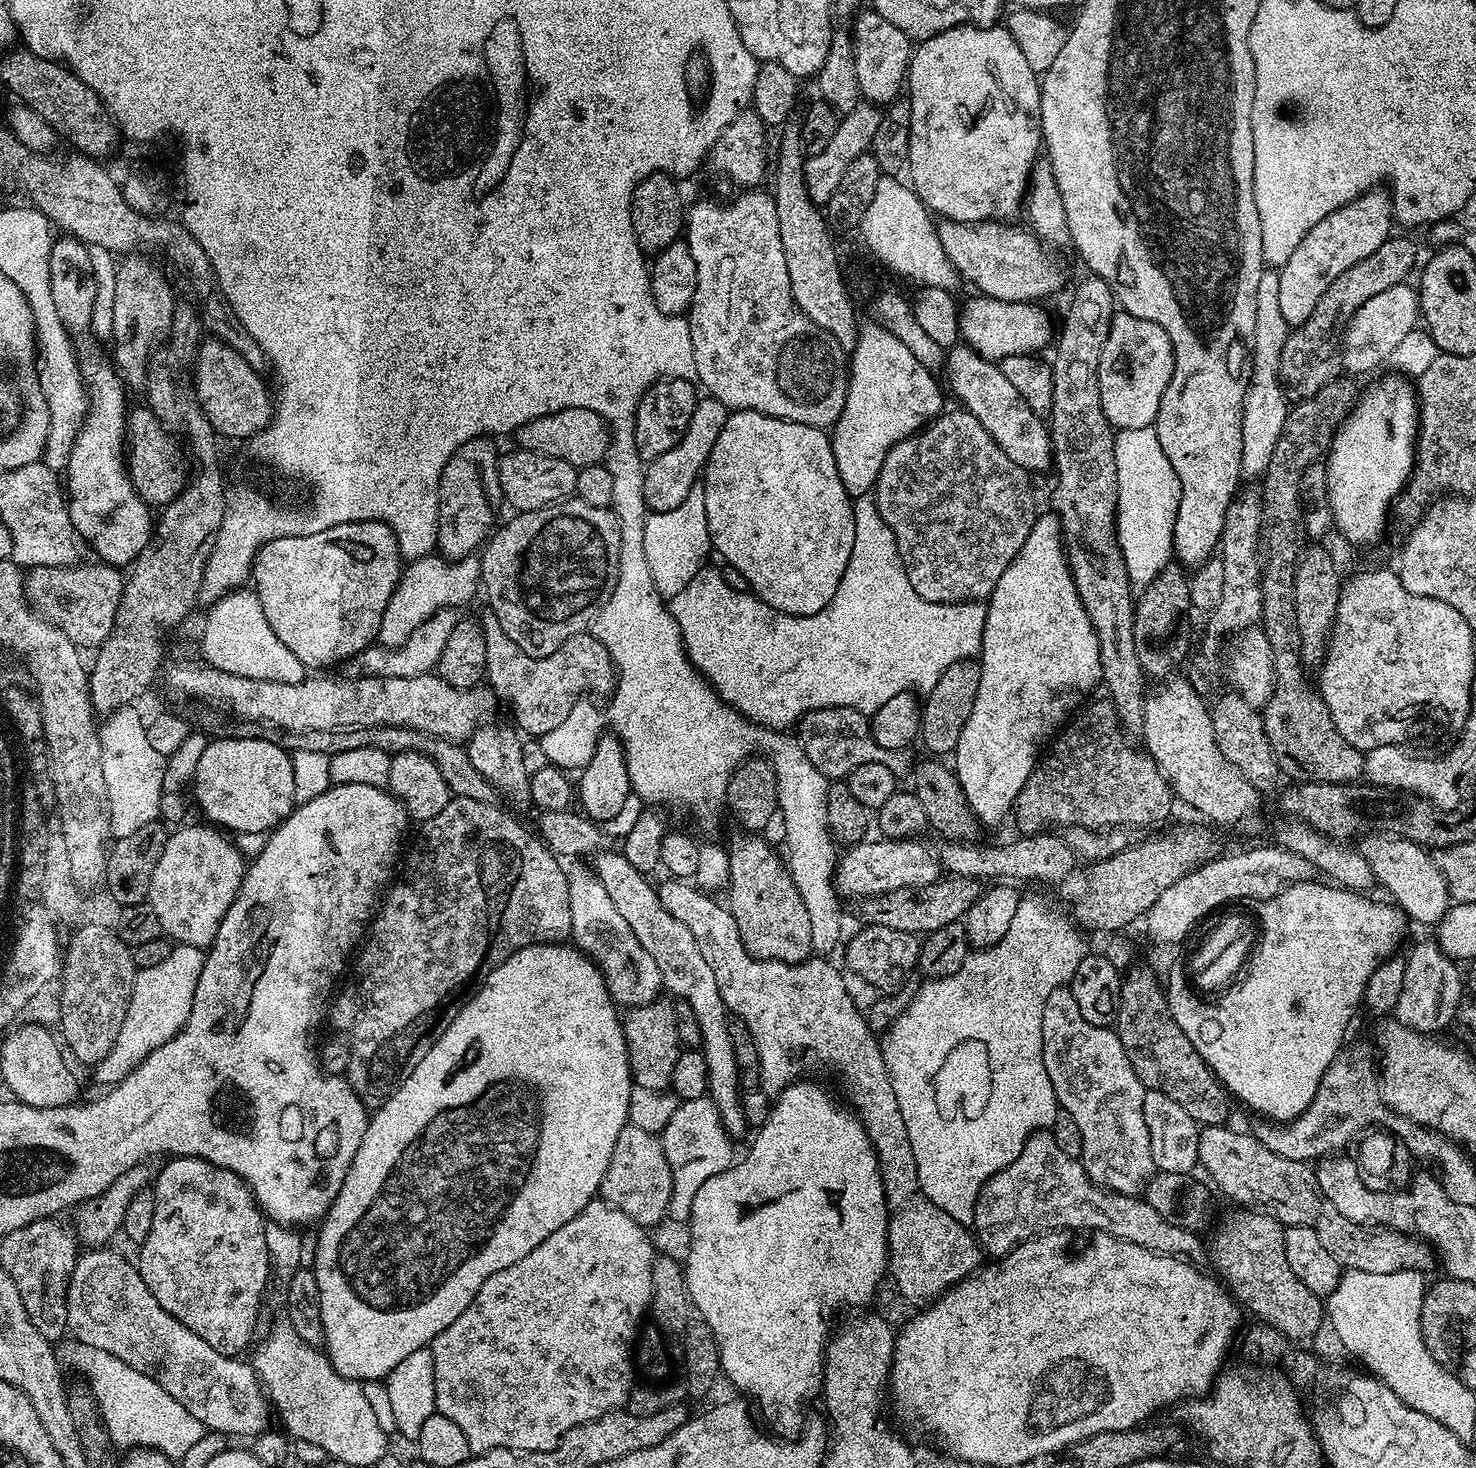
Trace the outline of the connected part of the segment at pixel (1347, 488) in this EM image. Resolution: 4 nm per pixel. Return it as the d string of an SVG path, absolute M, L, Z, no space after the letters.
M1391 374L1392 376L1384 376L1381 380L1376 380L1373 382L1372 385L1369 386L1368 389L1361 391L1359 393L1356 405L1352 408L1352 411L1348 413L1348 416L1345 418L1344 423L1340 425L1339 428L1336 429L1336 436L1332 439L1332 446L1328 449L1326 453L1326 467L1327 467L1327 474L1328 474L1328 502L1330 506L1330 510L1332 511L1332 522L1335 528L1335 531L1340 531L1342 535L1345 536L1346 539L1349 540L1352 544L1376 544L1380 540L1380 535L1384 532L1384 527L1388 524L1388 516L1390 520L1390 513L1393 511L1394 508L1394 501L1397 496L1400 495L1401 492L1404 490L1404 485L1408 483L1408 477L1412 474L1412 463L1416 460L1416 437L1418 435L1418 425L1420 423L1420 406L1418 403L1418 392L1417 389L1414 387L1413 381L1411 379L1405 378L1403 375L1400 374Z

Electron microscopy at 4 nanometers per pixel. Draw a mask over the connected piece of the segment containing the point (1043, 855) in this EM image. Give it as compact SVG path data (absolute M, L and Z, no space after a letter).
M1024 834L1013 844L1000 844L997 848L978 848L978 844L974 842L944 842L941 843L938 859L945 869L948 868L953 877L963 878L965 880L985 881L986 876L989 876L990 881L996 882L1001 878L1007 878L1009 881L1017 882L1016 880L1041 880L1044 884L1060 884L1078 865L1078 857L1073 852L1067 842L1064 841L1063 835L1048 836L1052 834Z

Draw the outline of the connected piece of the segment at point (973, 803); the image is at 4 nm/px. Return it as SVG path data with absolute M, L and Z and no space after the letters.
M1051 510L1045 512L1045 516L1044 513L1037 515L1034 526L1030 530L1030 538L1026 538L1026 542L1022 546L1022 550L1018 550L1014 562L1010 562L1010 566L1006 566L1002 578L998 578L998 586L994 586L991 596L986 601L988 613L986 614L986 626L982 630L982 646L978 653L980 666L978 698L974 698L974 710L970 710L970 718L966 718L966 726L962 726L962 738L958 738L958 746L954 753L954 759L956 759L954 771L962 790L966 794L966 802L972 807L972 813L976 815L976 819L984 826L1000 824L1007 816L1009 819L1010 813L1015 809L1016 799L1022 790L1022 786L1026 786L1030 774L1035 770L1038 761L1041 759L1042 749L1069 723L1073 713L1093 695L1091 692L1095 690L1096 684L1098 688L1098 685L1104 679L1098 634L1094 632L1094 626L1086 612L1086 606L1082 604L1082 598L1076 589L1072 572L1068 569L1066 548L1062 543L1060 518Z

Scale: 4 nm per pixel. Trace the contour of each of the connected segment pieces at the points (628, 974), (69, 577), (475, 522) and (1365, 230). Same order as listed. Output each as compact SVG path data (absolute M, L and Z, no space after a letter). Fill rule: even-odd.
M569 867L567 873L572 919L571 941L600 969L613 1003L622 1008L629 1008L646 1005L657 999L663 989L661 971L655 959L635 937L634 930L627 925L626 918L615 909L606 888L589 867Z
M103 562L80 563L27 569L24 578L25 594L32 607L51 624L58 626L58 630L62 630L70 642L84 650L95 650L112 633L116 624L126 576L119 567Z
M488 436L467 440L446 462L438 486L438 518L436 548L439 555L450 560L471 556L487 541L493 531L496 503L501 503L498 466L500 456ZM477 547L477 548L476 548ZM476 548L476 549L475 549Z
M1369 190L1318 222L1298 244L1294 253L1279 269L1278 304L1282 316L1290 326L1304 323L1313 312L1318 298L1331 282L1355 262L1374 254L1382 242L1390 238L1390 226L1394 222L1391 197L1384 191Z

